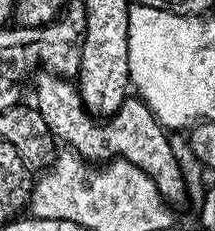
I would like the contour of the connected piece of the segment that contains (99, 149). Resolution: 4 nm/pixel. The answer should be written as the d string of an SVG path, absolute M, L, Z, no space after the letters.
M46 70L38 72L35 106L39 110L39 114L43 114L43 122L47 122L54 138L60 143L62 140L65 143L62 145L66 149L78 152L84 160L90 162L108 162L114 158L120 158L139 166L139 170L143 170L143 174L147 174L147 178L151 178L151 182L155 182L159 194L163 194L163 198L169 201L170 205L177 206L177 203L185 196L185 176L181 173L181 164L177 161L177 152L173 149L172 142L169 141L170 133L157 121L155 114L145 105L144 100L127 98L123 102L123 106L119 106L119 110L112 116L98 119L85 109L85 103L78 85L72 79L65 79Z

